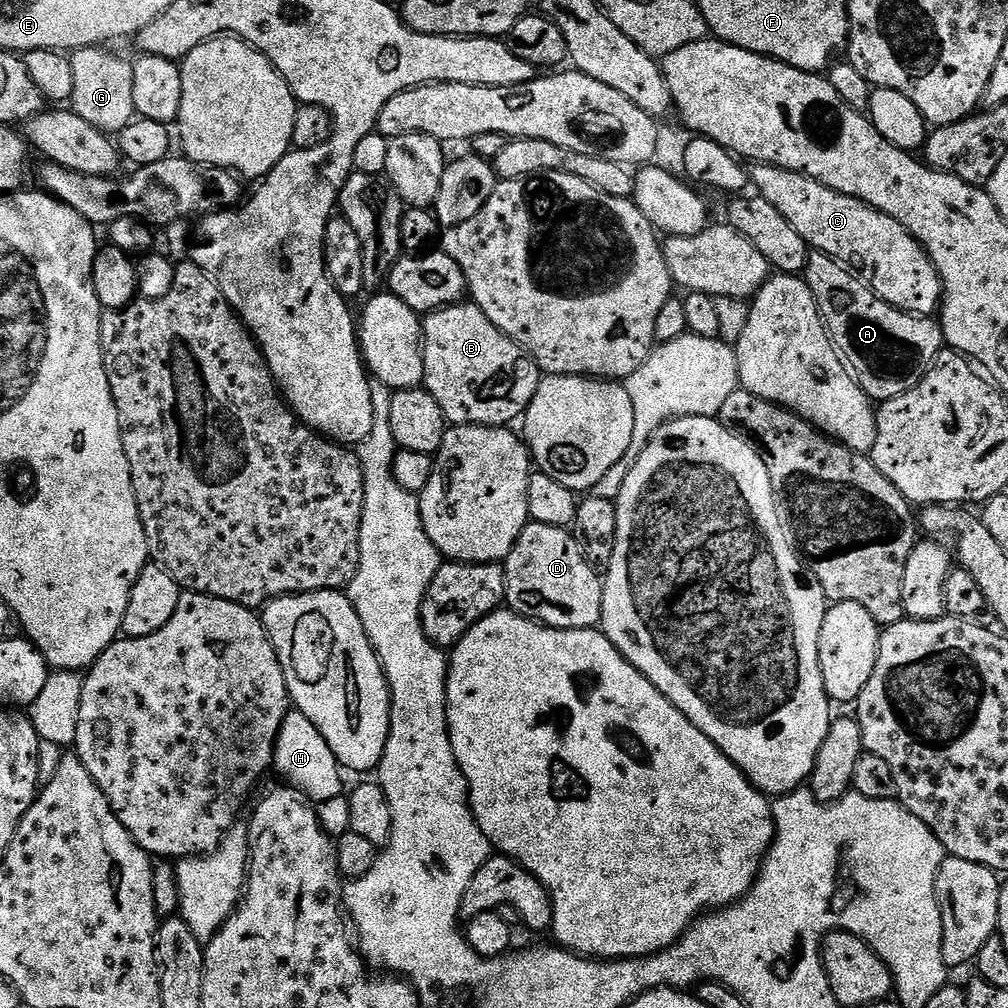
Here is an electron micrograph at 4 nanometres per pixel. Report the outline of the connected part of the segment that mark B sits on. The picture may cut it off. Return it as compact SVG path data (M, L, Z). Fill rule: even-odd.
M461 302L459 304L450 304L442 308L437 308L436 311L427 313L427 315L423 317L423 320L422 332L424 328L424 348L422 344L422 359L424 361L424 379L422 384L435 404L440 407L440 411L444 413L445 421L452 426L457 424L508 426L513 423L511 420L519 421L521 417L523 417L525 410L528 408L528 403L531 402L534 394L538 390L538 386L542 379L540 369L524 355L523 350L521 350L521 348L519 348L508 336L503 336L503 334L501 334L500 331L498 331L498 329L496 329L486 318L486 314L482 314L482 310L478 305L471 302Z

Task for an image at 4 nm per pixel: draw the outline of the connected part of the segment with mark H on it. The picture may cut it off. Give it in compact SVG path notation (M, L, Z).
M295 710L289 711L282 722L280 733L276 739L274 772L281 776L285 785L303 794L309 801L323 802L341 795L345 790L342 769L334 758L330 746L318 734L318 730L305 716Z

